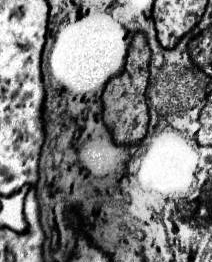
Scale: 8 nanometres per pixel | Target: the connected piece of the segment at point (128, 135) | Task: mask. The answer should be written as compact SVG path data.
M136 35L130 51L128 51L128 63L124 73L120 73L118 77L110 79L102 101L104 101L104 123L112 133L112 139L118 145L128 145L128 143L140 143L146 133L148 133L148 105L146 105L146 85L148 85L148 63L150 63L150 49L148 43L144 39L144 35Z

